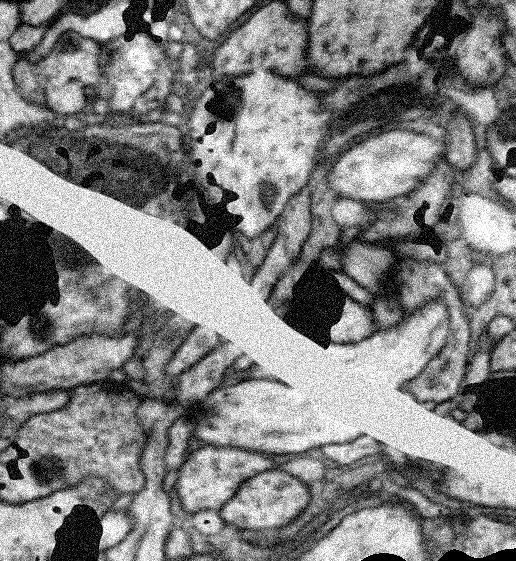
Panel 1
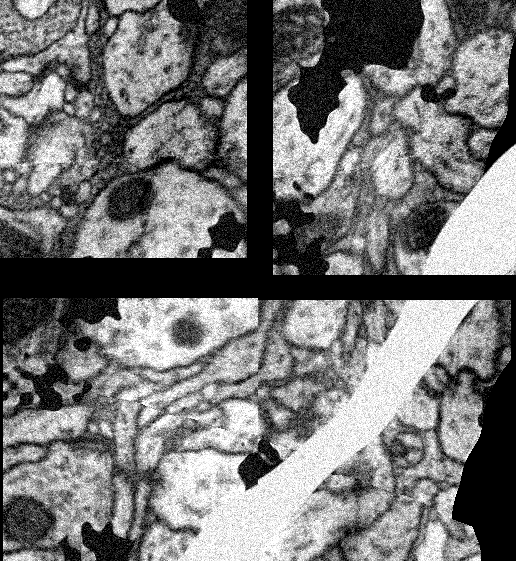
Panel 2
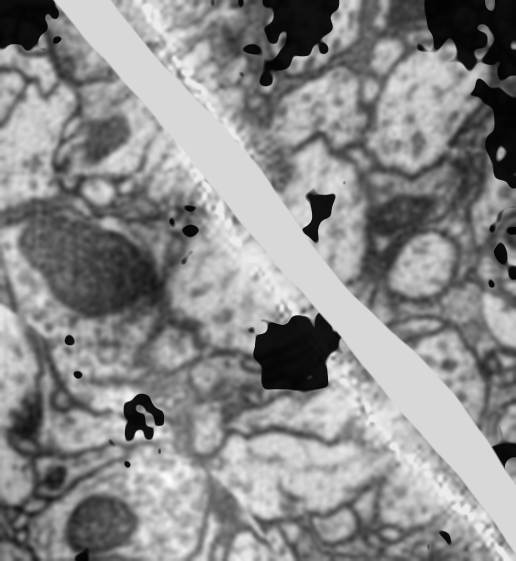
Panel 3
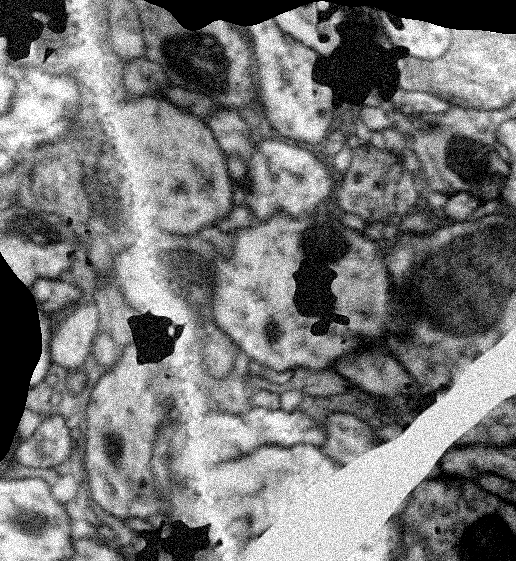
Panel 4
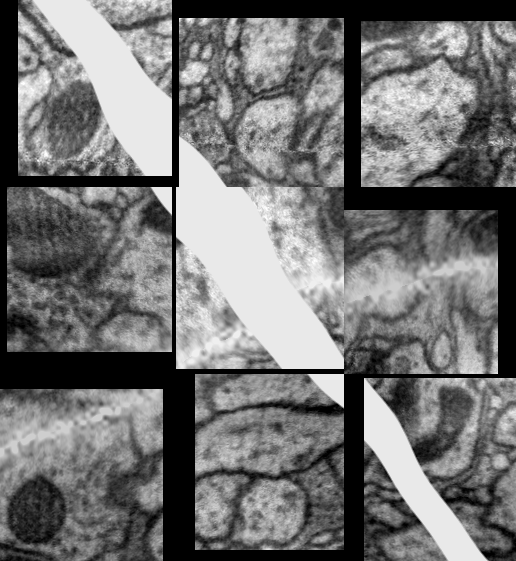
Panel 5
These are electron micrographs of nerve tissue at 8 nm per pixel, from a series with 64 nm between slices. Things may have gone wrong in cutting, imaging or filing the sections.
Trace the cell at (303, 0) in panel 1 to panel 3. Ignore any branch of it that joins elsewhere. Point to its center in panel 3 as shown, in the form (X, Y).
(371, 87)

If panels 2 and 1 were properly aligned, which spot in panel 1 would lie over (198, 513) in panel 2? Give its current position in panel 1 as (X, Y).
(255, 439)

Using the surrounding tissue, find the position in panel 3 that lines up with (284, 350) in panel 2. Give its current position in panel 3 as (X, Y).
(391, 298)

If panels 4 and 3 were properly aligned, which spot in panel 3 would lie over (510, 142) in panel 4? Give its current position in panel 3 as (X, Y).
(62, 117)

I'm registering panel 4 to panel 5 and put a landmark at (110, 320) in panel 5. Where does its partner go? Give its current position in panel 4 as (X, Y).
(409, 377)

